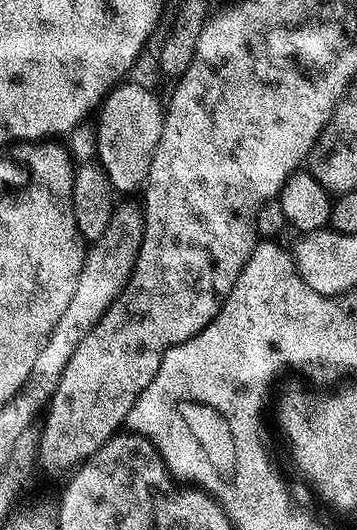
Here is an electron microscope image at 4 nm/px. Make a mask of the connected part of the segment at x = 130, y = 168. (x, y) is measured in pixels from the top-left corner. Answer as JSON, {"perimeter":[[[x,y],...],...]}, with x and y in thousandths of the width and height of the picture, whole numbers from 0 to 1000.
{"perimeter":[[[333,157],[300,175],[272,208],[269,277],[275,279],[272,309],[303,330],[322,366],[375,364],[401,355],[415,330],[415,315],[426,308],[426,292],[437,285],[437,270],[448,270],[454,245],[457,192],[429,166],[395,157],[353,160]]]}

